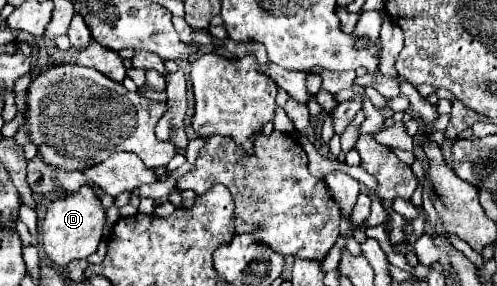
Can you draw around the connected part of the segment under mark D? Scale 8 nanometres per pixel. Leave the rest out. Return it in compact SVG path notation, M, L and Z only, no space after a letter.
M85 185L77 193L69 193L65 197L55 199L47 209L43 221L43 251L53 261L55 267L65 267L73 259L85 259L97 251L105 223L107 215L99 195Z

